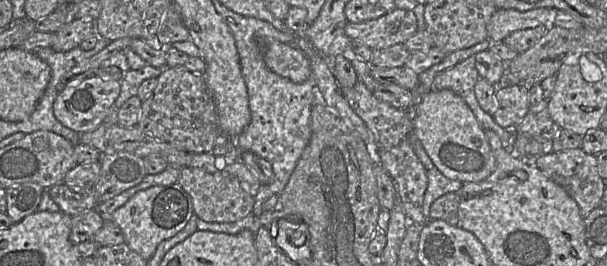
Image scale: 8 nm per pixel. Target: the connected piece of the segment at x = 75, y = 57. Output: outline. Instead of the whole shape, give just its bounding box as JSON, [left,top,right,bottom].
[35,34,111,94]

